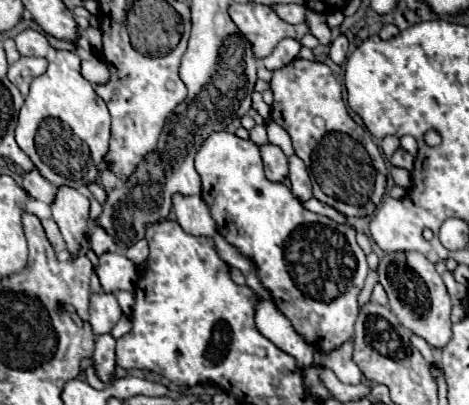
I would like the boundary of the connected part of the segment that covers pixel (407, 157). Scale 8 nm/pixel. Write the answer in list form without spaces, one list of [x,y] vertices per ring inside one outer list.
[[[402,147],[400,149],[396,149],[396,153],[392,155],[392,165],[396,165],[396,167],[404,167],[404,169],[408,169],[408,171],[412,171],[412,163],[414,163],[414,157],[408,153],[408,151],[404,151]]]

